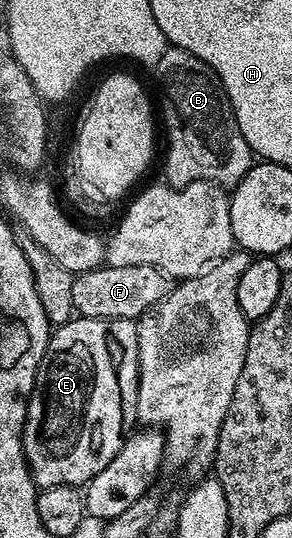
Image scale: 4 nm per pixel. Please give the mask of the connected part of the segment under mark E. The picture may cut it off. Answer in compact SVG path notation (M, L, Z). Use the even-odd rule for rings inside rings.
M88 316L72 318L51 333L51 341L39 363L35 388L27 403L27 417L23 427L23 453L36 489L49 486L86 486L122 448L123 388L119 385L119 368L115 356L134 357L139 351L135 320L98 320Z

